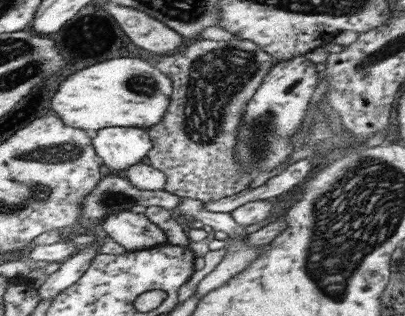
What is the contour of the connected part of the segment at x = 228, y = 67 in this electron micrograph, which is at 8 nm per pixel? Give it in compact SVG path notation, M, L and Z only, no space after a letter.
M201 39L171 56L154 55L150 63L171 78L174 89L164 119L148 129L154 145L147 161L167 175L166 191L205 203L239 194L251 184L253 178L240 167L235 155L238 128L241 121L244 121L249 100L258 93L275 62L275 58L259 44L247 39L227 39L223 42Z

